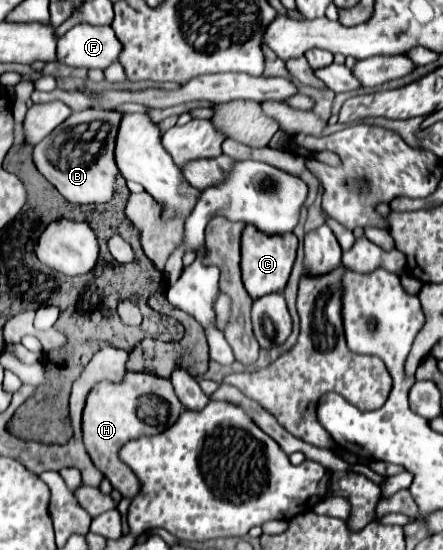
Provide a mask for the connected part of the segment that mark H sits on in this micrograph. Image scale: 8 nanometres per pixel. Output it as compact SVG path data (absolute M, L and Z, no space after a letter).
M128 372L124 382L112 384L112 382L100 382L100 386L92 388L92 394L88 396L82 428L84 428L84 444L88 446L88 454L96 468L112 482L112 486L124 496L134 498L140 492L140 480L138 476L120 460L118 452L120 448L140 436L156 436L174 426L180 418L180 414L186 408L174 394L174 388L170 380L156 378L154 374L136 374Z

